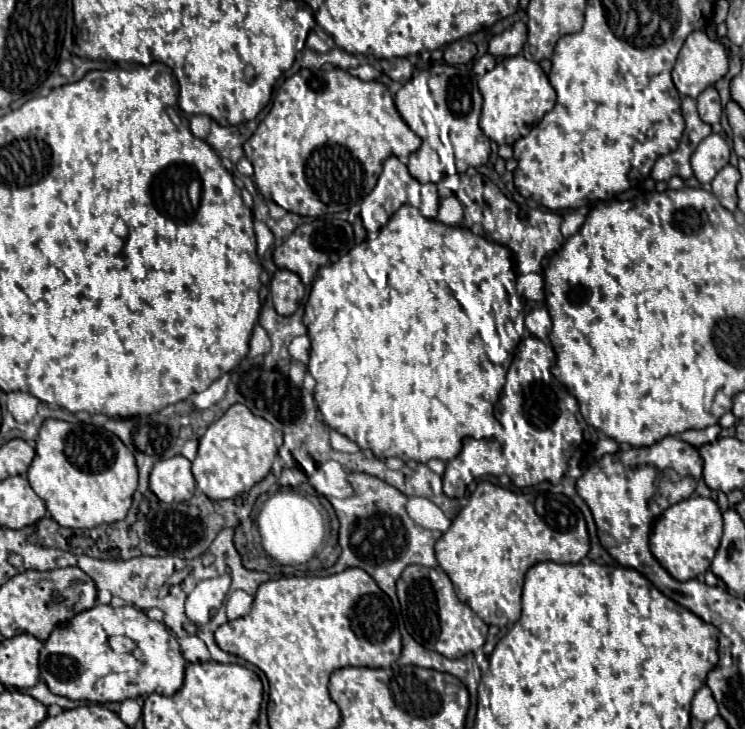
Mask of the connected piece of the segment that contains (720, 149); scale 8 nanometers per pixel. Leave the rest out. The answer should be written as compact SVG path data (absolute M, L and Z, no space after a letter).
M709 134L693 152L691 168L701 184L707 184L729 162L729 144L719 134Z

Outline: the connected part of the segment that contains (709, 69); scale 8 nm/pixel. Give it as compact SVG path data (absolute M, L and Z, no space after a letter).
M693 32L687 36L673 68L673 84L679 94L697 98L727 72L725 48L707 34Z

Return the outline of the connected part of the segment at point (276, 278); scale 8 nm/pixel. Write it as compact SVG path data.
M277 270L271 278L271 296L275 310L281 316L291 316L299 308L299 302L303 300L305 288L297 274L289 270Z

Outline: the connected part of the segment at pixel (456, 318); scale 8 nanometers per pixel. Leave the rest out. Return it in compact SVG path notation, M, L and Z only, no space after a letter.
M403 204L389 218L389 222L383 226L383 230L379 231L375 240L367 239L353 247L349 254L343 256L337 264L321 268L317 272L315 282L313 282L313 288L311 288L311 294L307 300L307 318L303 318L303 322L309 330L309 338L311 338L311 358L309 358L307 370L317 382L315 384L315 402L317 402L317 406L325 418L325 424L329 428L345 434L349 440L357 442L361 450L371 450L377 458L397 456L403 462L411 462L411 460L429 462L433 458L449 462L459 454L461 442L463 442L463 438L467 437L475 439L495 438L501 443L503 429L494 417L494 406L500 397L507 368L511 364L510 353L517 348L523 339L522 332L525 328L524 311L522 311L524 303L515 287L516 272L513 267L511 252L503 244L489 242L483 236L477 236L471 230L461 228L461 226L445 226L439 220L429 220L429 218L421 216L421 212L415 206Z

